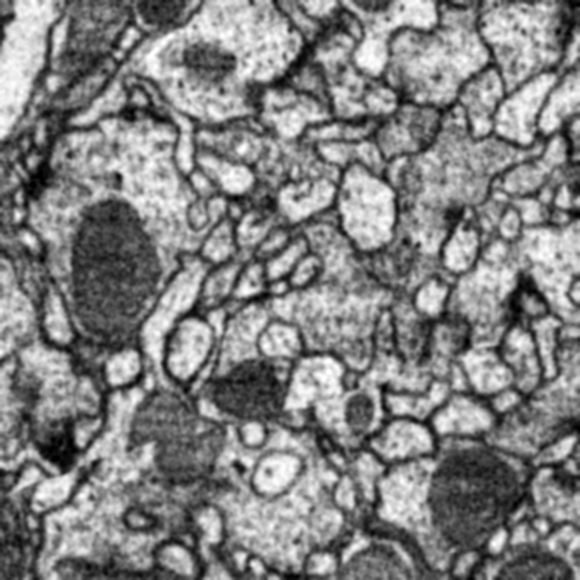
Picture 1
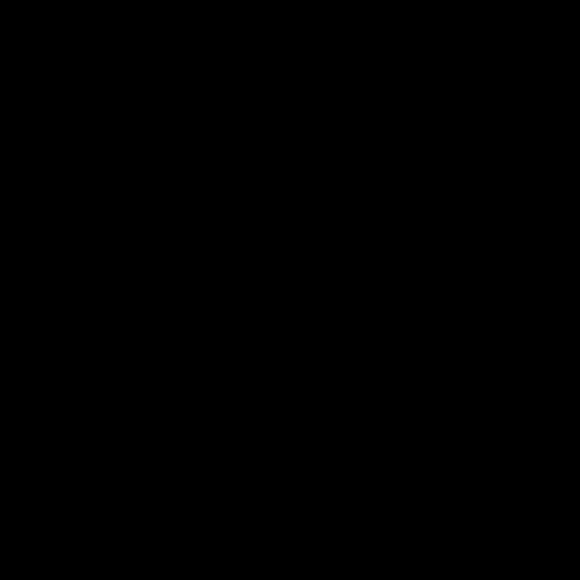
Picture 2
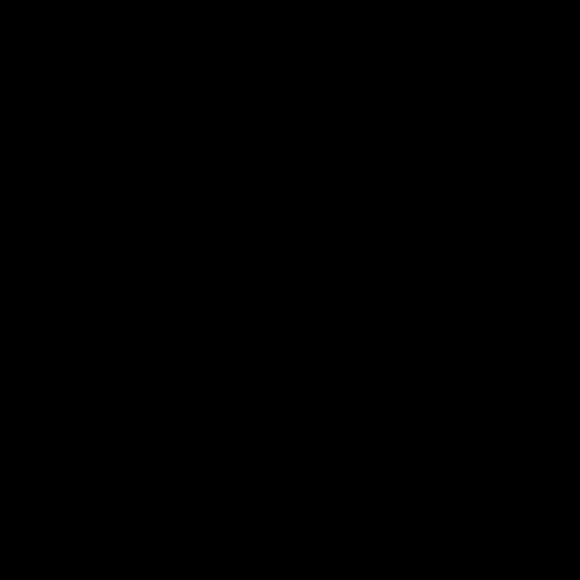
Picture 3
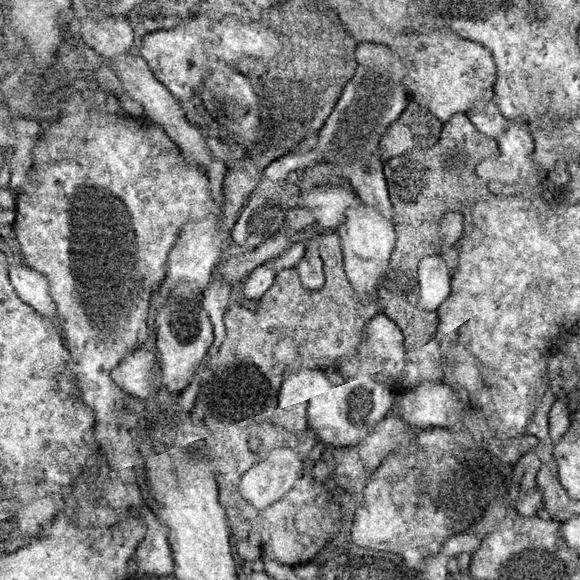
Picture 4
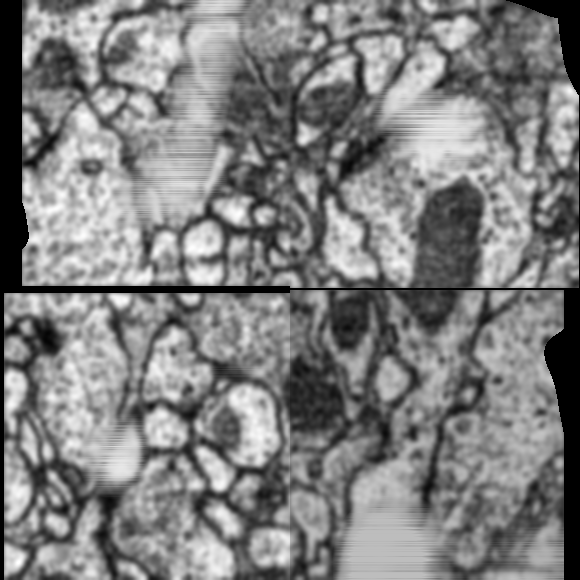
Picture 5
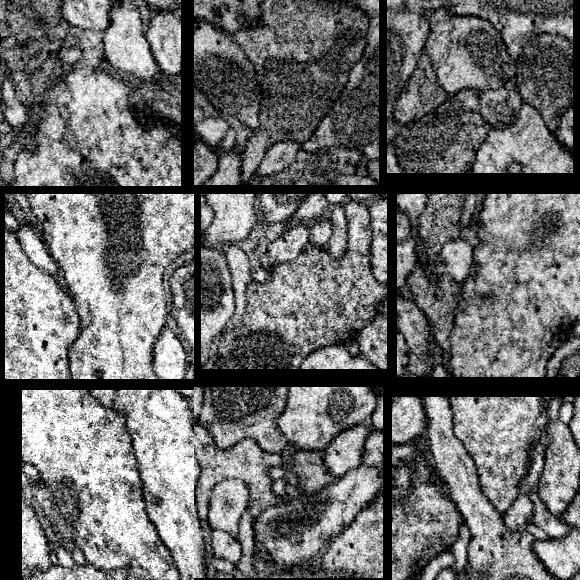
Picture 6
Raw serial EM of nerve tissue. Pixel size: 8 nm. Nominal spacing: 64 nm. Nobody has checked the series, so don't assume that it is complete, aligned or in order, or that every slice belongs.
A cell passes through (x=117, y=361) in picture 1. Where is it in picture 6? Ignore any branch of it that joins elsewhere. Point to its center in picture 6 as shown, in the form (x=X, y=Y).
(x=170, y=363)

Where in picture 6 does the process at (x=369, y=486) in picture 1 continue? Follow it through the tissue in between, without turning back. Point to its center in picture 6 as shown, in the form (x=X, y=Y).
(x=310, y=467)

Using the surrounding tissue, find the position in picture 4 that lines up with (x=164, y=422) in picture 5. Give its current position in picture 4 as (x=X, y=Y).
(x=422, y=397)

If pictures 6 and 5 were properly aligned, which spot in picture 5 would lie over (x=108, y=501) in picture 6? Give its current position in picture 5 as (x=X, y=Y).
(x=462, y=512)

